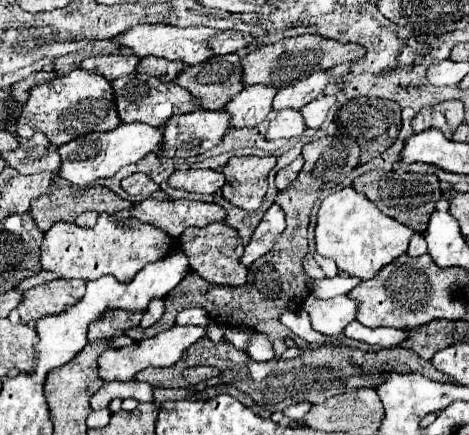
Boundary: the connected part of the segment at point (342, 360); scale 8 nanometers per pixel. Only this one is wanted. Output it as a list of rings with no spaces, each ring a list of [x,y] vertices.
[[[202,337],[196,341],[184,357],[172,365],[172,367],[148,367],[140,371],[134,379],[150,383],[152,387],[188,387],[184,381],[184,369],[194,367],[194,365],[210,365],[222,369],[222,377],[216,381],[210,381],[208,385],[218,385],[218,383],[228,383],[242,393],[250,395],[254,403],[262,405],[270,413],[284,411],[290,403],[298,401],[308,401],[308,403],[322,403],[326,397],[352,391],[352,389],[362,389],[362,387],[374,387],[372,381],[368,379],[358,379],[362,373],[420,373],[428,379],[434,381],[444,381],[448,375],[440,373],[434,369],[430,361],[420,359],[414,351],[404,349],[404,347],[390,347],[390,349],[380,349],[380,351],[362,351],[362,349],[350,349],[350,347],[340,347],[340,345],[318,345],[318,347],[306,347],[302,349],[300,357],[294,359],[276,359],[268,363],[256,363],[252,361],[244,351],[238,351],[236,347],[230,347],[230,343],[220,341],[212,343],[208,337]]]

